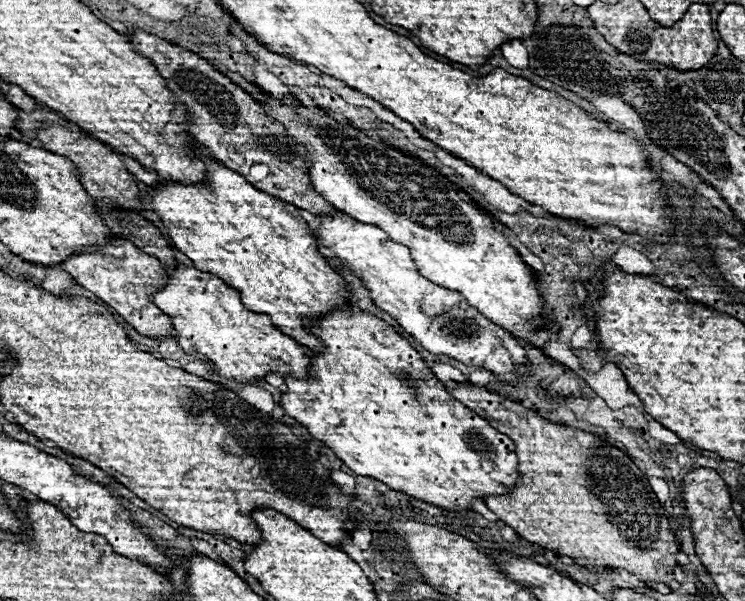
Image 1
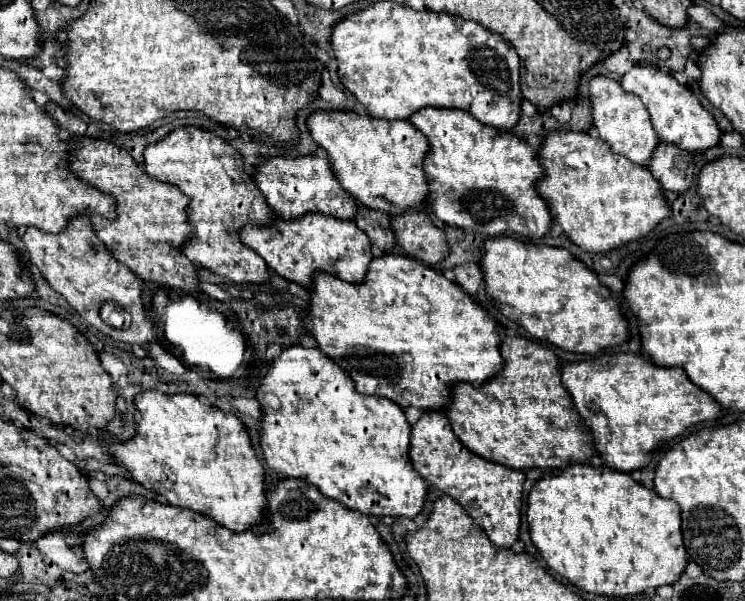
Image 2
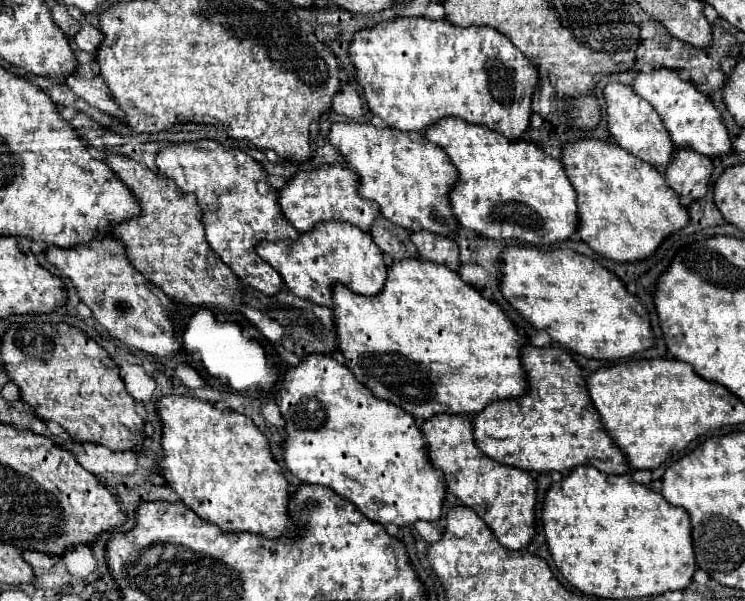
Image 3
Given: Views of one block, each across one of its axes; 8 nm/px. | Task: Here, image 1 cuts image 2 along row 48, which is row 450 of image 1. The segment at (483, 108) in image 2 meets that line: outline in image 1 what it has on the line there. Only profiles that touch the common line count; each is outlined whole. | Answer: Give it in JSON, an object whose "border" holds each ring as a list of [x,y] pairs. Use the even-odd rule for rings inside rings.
{"border":[[[346,308],[322,318],[320,324],[312,328],[312,334],[322,338],[326,350],[312,354],[310,376],[306,380],[286,378],[288,392],[282,394],[282,408],[306,426],[314,438],[330,446],[358,476],[370,476],[416,500],[458,512],[472,510],[474,498],[508,494],[518,484],[520,474],[514,442],[454,400],[422,360],[420,352],[384,320]]]}

